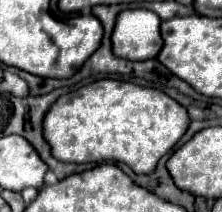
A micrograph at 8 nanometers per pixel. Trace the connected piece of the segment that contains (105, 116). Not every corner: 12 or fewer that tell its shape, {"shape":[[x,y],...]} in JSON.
{"shape":[[104,78],[60,96],[42,128],[62,162],[148,174],[188,112]]}

